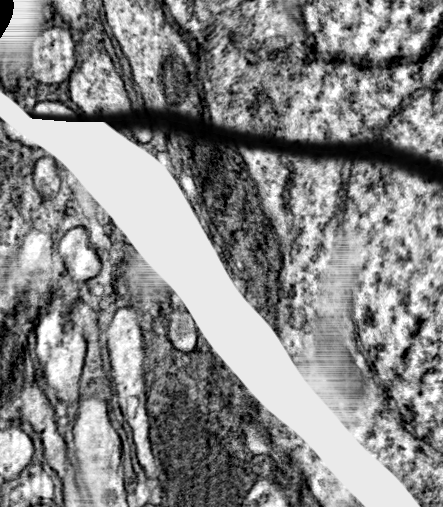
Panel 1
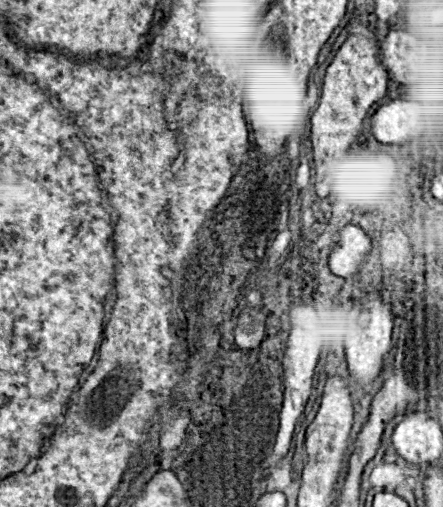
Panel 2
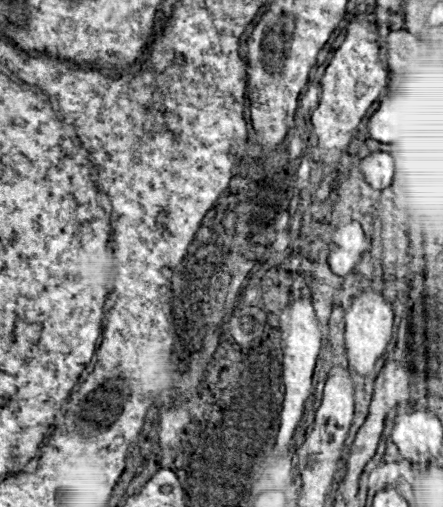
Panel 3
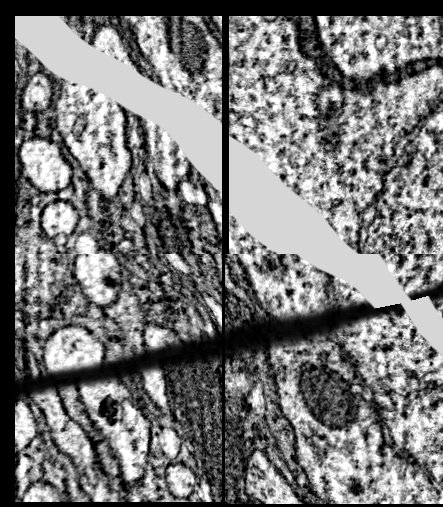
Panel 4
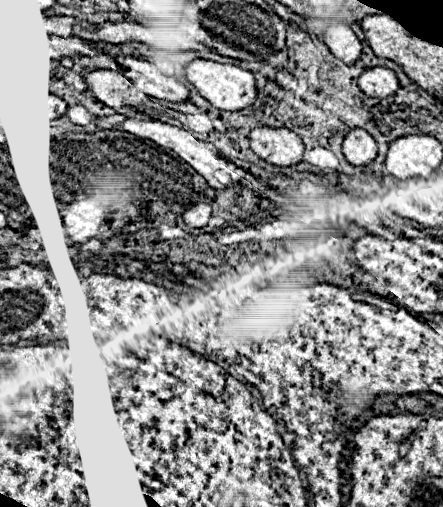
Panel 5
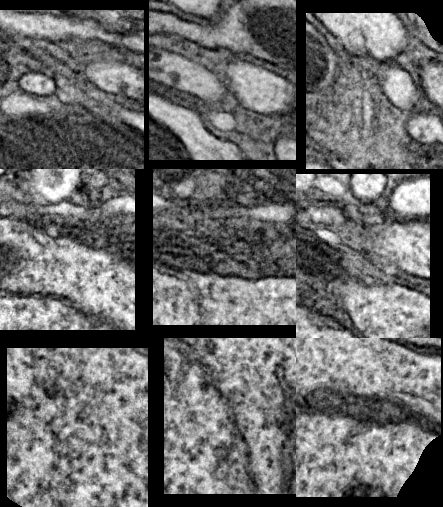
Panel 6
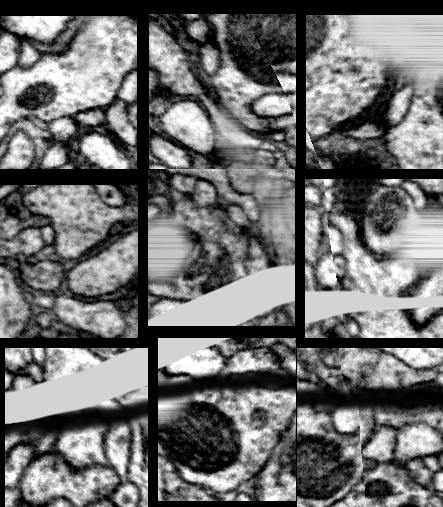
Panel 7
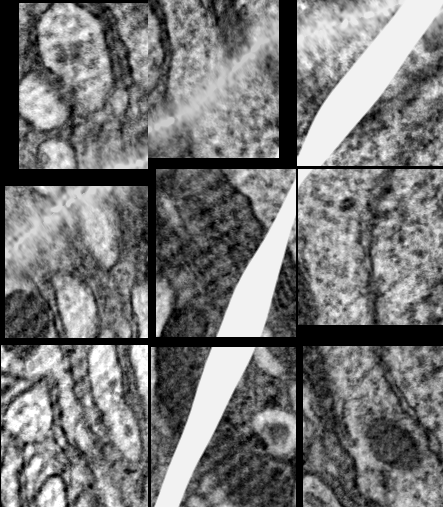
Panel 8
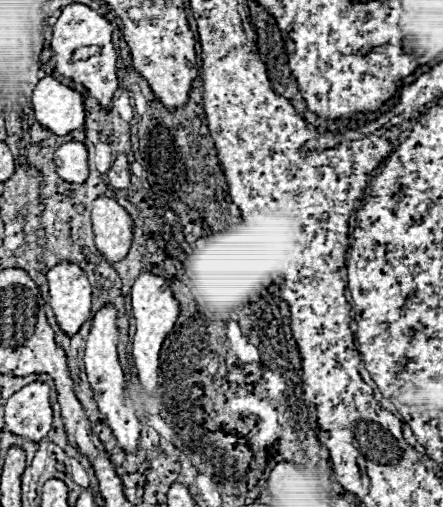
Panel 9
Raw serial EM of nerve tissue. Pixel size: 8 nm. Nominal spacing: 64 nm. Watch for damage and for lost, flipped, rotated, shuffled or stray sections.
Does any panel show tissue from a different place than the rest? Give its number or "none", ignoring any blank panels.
7

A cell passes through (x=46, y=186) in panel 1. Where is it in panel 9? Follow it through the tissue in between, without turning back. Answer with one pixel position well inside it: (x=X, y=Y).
(x=71, y=161)

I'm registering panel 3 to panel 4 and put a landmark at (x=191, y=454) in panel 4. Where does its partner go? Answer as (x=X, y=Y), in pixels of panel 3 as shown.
(x=257, y=482)

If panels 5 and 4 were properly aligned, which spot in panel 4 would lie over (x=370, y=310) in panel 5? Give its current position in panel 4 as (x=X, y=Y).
(x=244, y=134)

